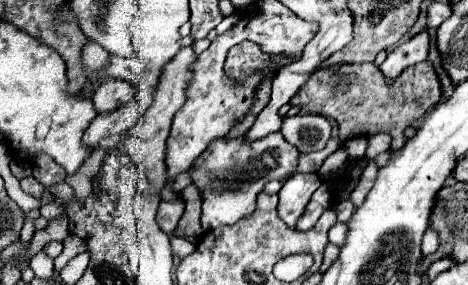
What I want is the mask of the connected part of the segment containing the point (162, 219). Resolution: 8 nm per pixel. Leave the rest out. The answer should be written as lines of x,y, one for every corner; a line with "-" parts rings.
176,198
176,200
170,200
170,202
162,200
160,208
158,208
158,216
156,216
158,226
166,234
172,234
178,220
180,220
180,216
182,216
182,212
184,212
184,200
182,198

